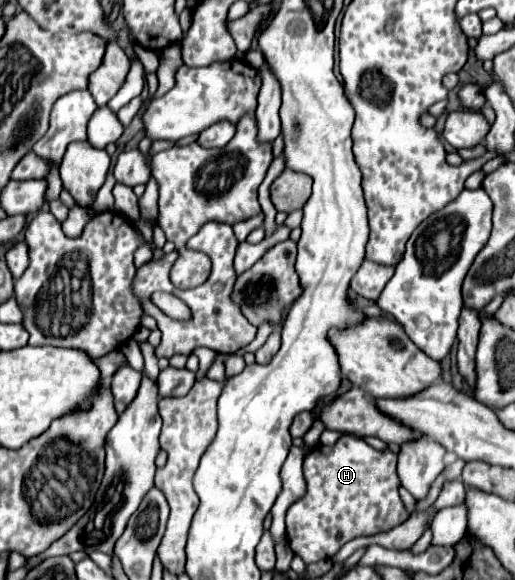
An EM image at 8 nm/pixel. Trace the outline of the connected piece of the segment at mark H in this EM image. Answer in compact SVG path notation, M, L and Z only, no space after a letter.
M342 434L342 438L332 446L314 446L304 458L304 480L306 494L286 510L286 536L292 552L306 564L332 558L352 538L388 532L408 520L408 512L398 494L400 478L396 474L396 454L388 448L374 450L354 434Z

